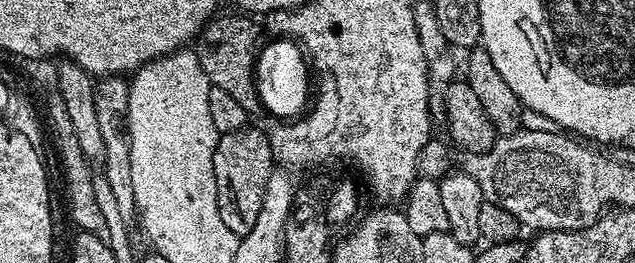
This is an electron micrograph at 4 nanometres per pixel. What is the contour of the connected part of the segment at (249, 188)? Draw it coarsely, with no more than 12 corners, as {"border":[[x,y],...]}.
{"border":[[218,134],[219,217],[251,233],[275,169],[268,134]]}

